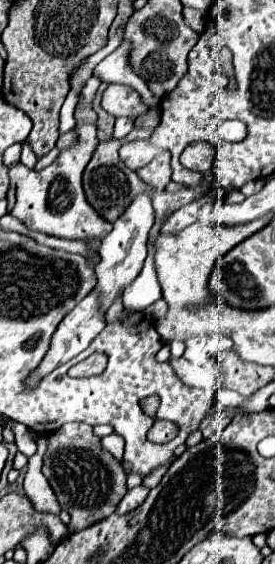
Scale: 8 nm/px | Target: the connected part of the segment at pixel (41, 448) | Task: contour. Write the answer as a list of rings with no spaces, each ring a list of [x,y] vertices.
[[[40,437],[38,439],[38,453],[28,459],[28,471],[26,471],[26,477],[24,477],[24,491],[38,511],[60,513],[58,499],[56,499],[52,487],[48,485],[46,477],[40,471],[42,469],[42,455],[46,451],[46,443],[48,443],[46,437]]]

